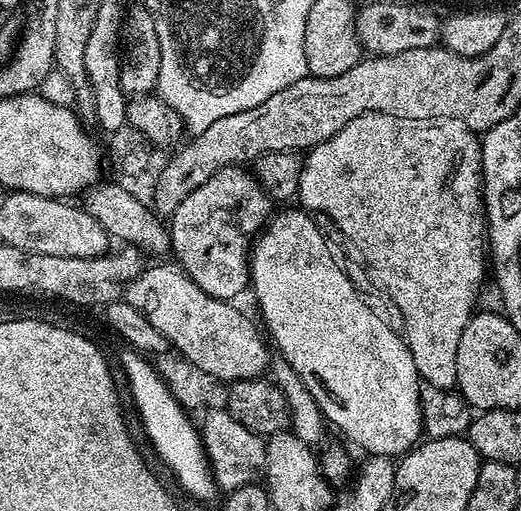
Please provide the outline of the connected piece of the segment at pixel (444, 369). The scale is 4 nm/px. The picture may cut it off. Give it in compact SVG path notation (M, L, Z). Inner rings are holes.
M362 114L357 116L357 120L349 120L349 124L345 124L341 132L329 136L329 140L306 151L297 202L302 209L308 212L314 212L316 215L324 214L339 229L340 236L355 249L356 256L363 261L364 268L371 273L372 280L391 297L392 304L399 309L399 318L403 321L401 334L413 356L413 364L417 364L420 379L437 388L452 389L457 380L457 343L461 340L461 332L465 332L465 324L469 324L471 315L476 313L475 301L479 298L479 285L483 282L483 270L485 274L483 152L480 135L465 124L461 124L461 120L456 118L410 122L388 114Z

